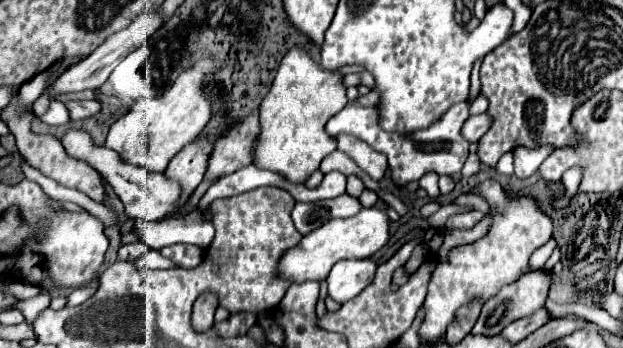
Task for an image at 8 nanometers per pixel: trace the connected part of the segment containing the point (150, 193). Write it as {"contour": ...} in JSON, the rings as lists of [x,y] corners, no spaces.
{"contour":[[[70,129],[60,141],[62,141],[64,149],[68,151],[68,155],[88,161],[100,175],[104,175],[108,179],[108,183],[114,187],[116,195],[122,199],[128,217],[142,219],[142,221],[160,221],[162,217],[172,215],[180,209],[180,207],[176,207],[176,201],[180,195],[180,185],[176,181],[168,181],[162,173],[150,173],[142,167],[124,163],[114,151],[110,151],[106,147],[96,147],[86,131]]]}

